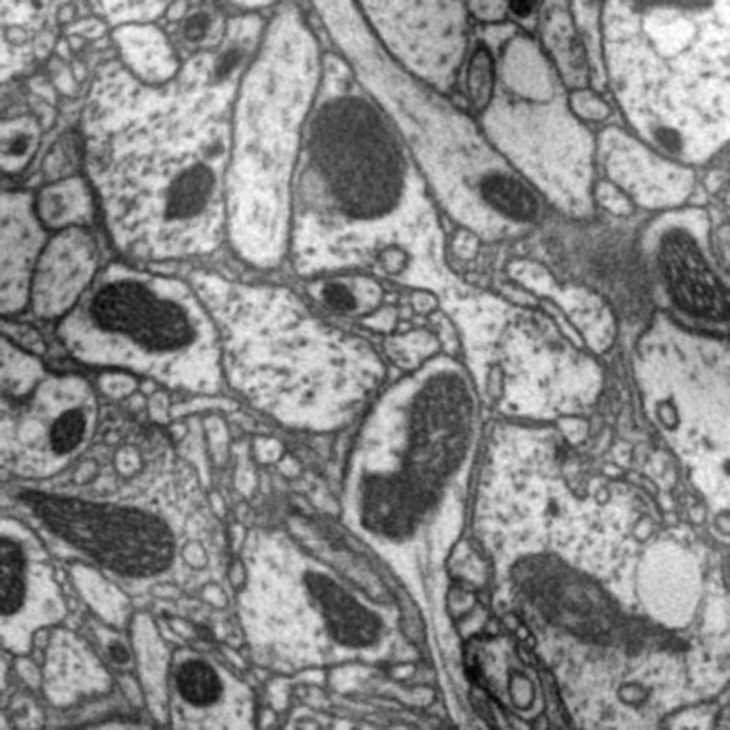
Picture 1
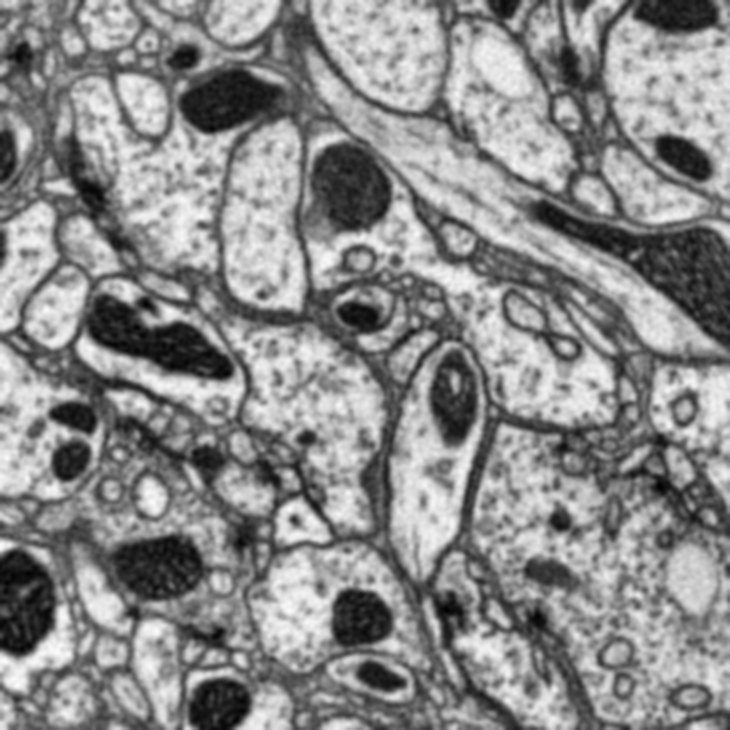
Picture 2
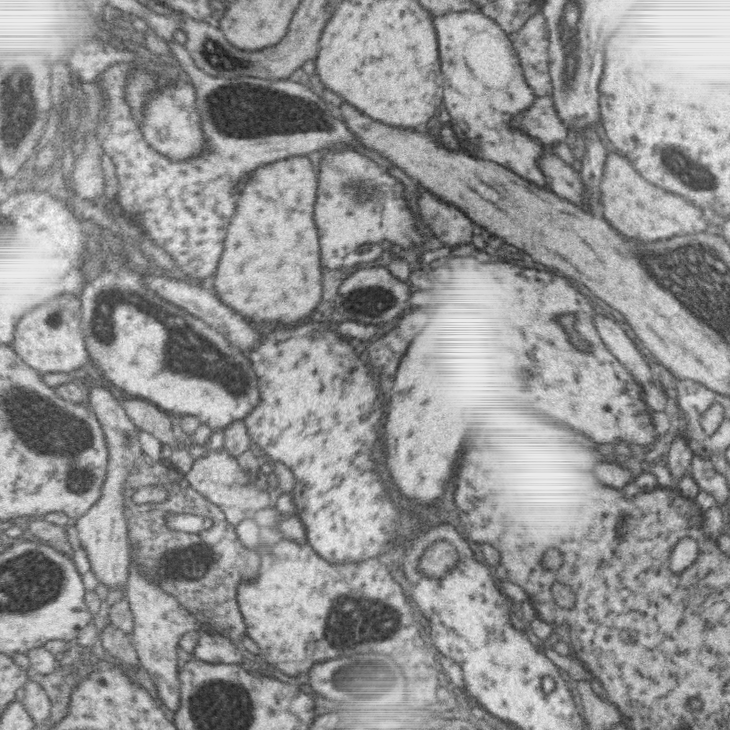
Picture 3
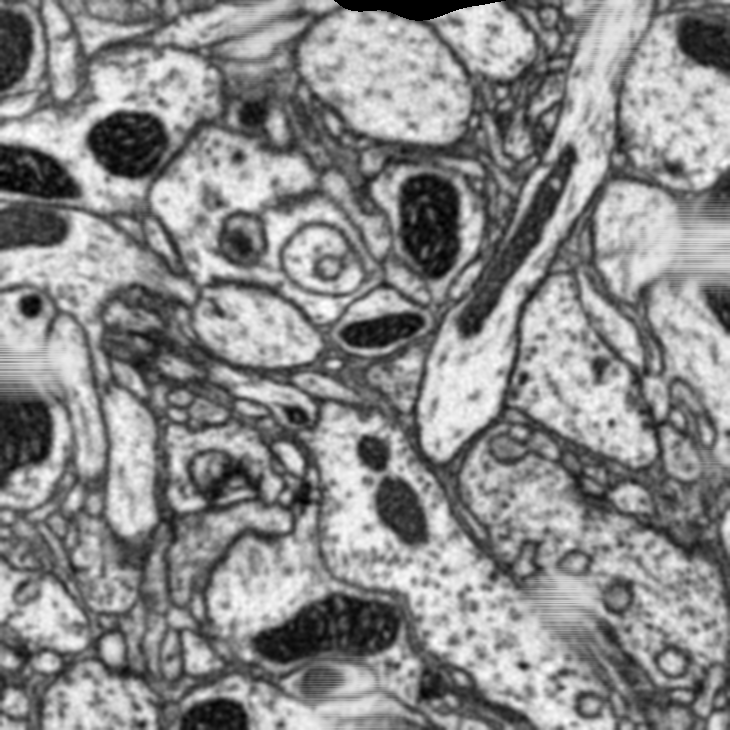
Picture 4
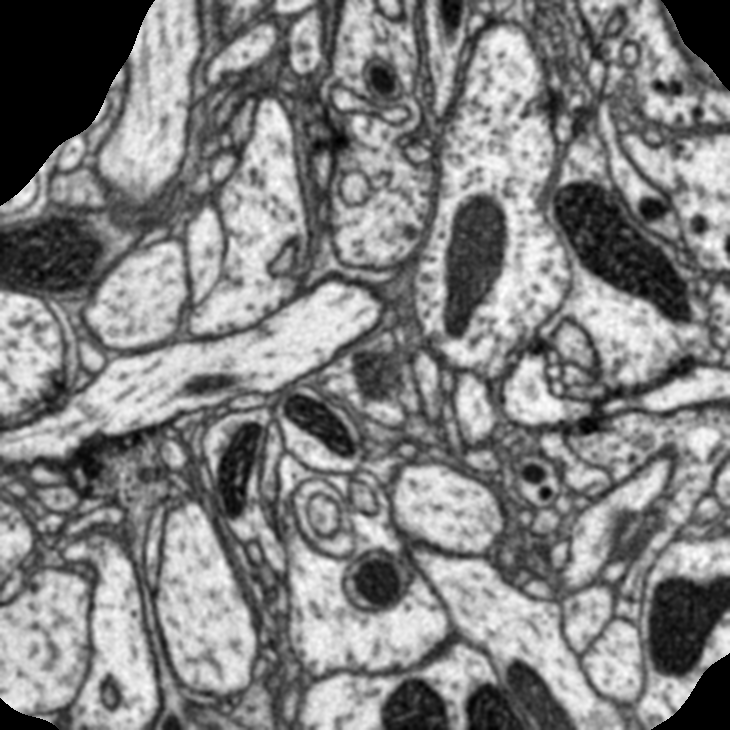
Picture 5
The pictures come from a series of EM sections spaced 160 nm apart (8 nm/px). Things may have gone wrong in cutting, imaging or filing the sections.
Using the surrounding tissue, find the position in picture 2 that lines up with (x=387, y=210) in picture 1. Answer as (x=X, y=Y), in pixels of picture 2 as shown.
(x=382, y=221)

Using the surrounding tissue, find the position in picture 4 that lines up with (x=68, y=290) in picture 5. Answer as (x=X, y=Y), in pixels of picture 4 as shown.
(x=679, y=212)

